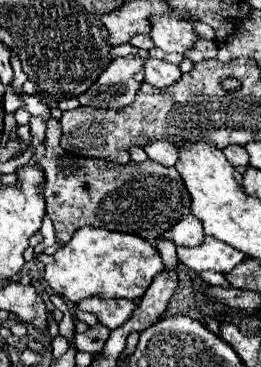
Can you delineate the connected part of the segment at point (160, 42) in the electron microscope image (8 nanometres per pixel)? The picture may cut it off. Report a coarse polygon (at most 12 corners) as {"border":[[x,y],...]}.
{"border":[[157,16],[149,36],[163,52],[185,54],[197,40],[193,24]]}

